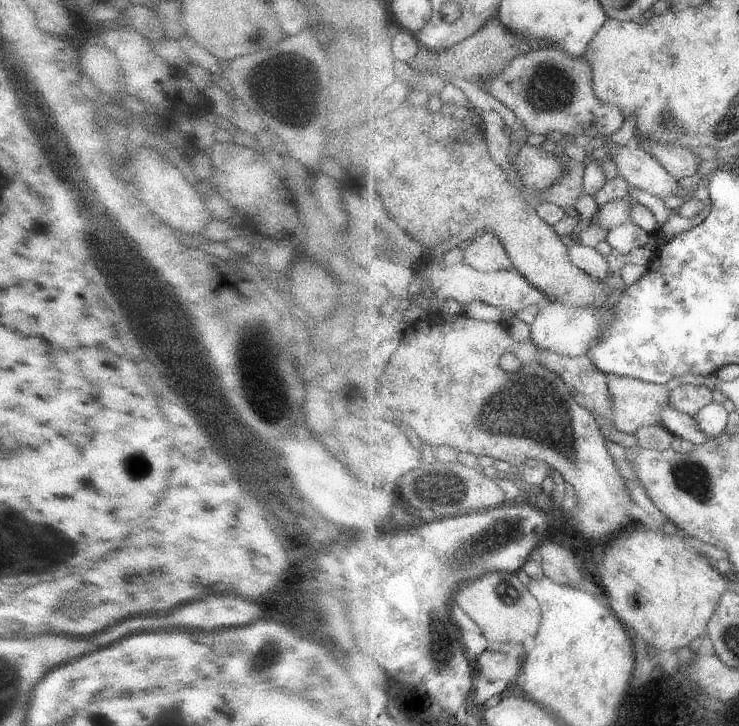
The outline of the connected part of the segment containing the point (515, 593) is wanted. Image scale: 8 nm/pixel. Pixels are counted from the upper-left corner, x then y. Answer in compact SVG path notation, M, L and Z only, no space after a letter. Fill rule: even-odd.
M496 571L480 580L472 580L472 584L464 584L464 588L456 592L456 604L462 606L494 642L526 642L537 636L543 624L540 601L517 573Z

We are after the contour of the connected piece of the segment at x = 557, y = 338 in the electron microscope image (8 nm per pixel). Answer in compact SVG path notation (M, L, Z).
M550 303L539 311L530 325L531 339L540 349L554 351L567 357L588 355L592 343L600 336L601 322L599 313L592 307L574 307L562 303Z

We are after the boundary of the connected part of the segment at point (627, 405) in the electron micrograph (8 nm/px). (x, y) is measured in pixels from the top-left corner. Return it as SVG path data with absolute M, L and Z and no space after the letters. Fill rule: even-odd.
M612 376L609 385L616 412L615 426L618 430L636 436L644 427L664 425L663 411L671 404L673 391L668 385L622 376Z

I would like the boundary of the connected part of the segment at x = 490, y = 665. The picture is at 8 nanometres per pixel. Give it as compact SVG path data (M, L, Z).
M486 650L482 656L478 658L480 662L480 672L490 681L506 680L510 684L510 680L514 680L520 672L522 672L522 662L510 654L504 652L494 652L494 650Z

